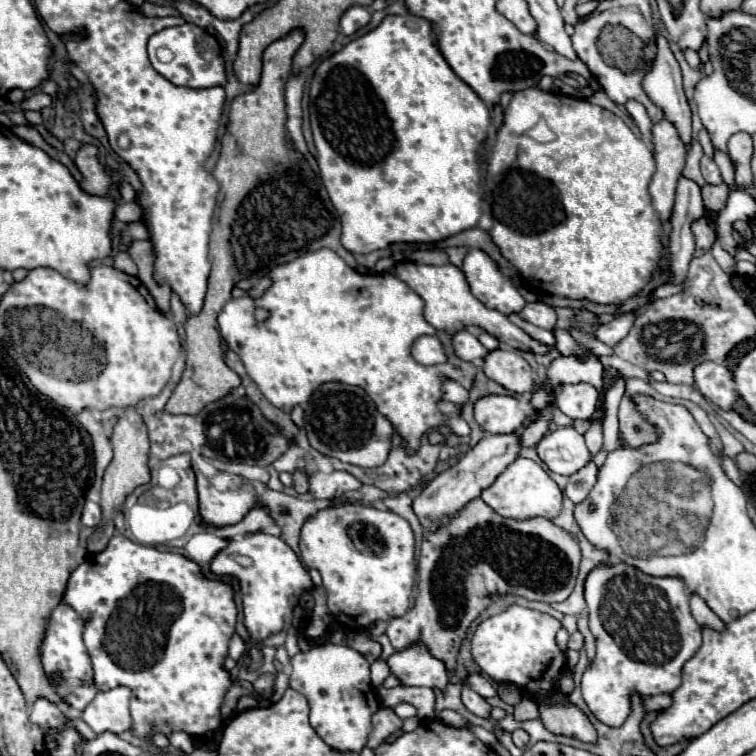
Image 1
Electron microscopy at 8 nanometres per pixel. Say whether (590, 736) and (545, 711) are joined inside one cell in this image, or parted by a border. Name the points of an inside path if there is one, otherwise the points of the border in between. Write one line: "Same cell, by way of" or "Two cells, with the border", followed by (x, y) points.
Same cell, by way of (569, 716)

